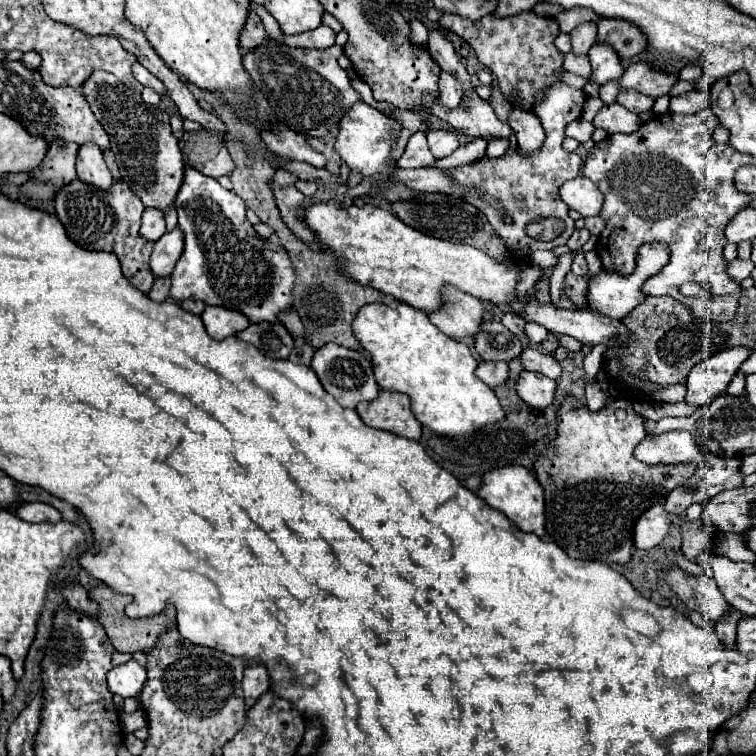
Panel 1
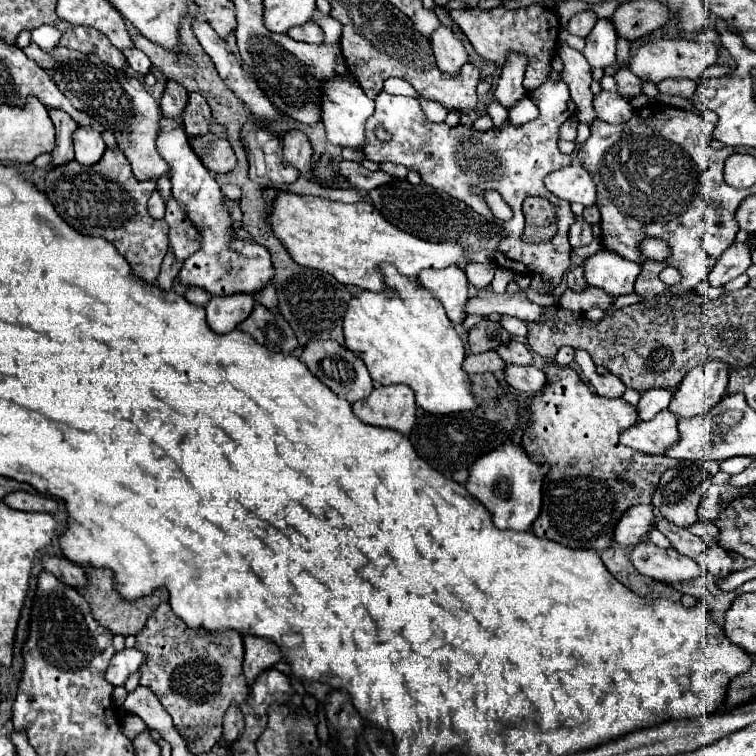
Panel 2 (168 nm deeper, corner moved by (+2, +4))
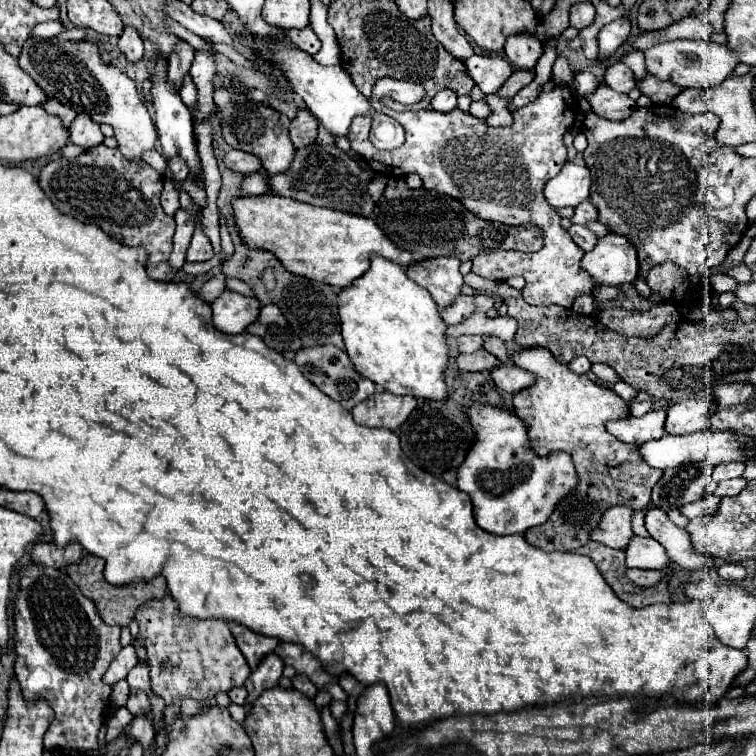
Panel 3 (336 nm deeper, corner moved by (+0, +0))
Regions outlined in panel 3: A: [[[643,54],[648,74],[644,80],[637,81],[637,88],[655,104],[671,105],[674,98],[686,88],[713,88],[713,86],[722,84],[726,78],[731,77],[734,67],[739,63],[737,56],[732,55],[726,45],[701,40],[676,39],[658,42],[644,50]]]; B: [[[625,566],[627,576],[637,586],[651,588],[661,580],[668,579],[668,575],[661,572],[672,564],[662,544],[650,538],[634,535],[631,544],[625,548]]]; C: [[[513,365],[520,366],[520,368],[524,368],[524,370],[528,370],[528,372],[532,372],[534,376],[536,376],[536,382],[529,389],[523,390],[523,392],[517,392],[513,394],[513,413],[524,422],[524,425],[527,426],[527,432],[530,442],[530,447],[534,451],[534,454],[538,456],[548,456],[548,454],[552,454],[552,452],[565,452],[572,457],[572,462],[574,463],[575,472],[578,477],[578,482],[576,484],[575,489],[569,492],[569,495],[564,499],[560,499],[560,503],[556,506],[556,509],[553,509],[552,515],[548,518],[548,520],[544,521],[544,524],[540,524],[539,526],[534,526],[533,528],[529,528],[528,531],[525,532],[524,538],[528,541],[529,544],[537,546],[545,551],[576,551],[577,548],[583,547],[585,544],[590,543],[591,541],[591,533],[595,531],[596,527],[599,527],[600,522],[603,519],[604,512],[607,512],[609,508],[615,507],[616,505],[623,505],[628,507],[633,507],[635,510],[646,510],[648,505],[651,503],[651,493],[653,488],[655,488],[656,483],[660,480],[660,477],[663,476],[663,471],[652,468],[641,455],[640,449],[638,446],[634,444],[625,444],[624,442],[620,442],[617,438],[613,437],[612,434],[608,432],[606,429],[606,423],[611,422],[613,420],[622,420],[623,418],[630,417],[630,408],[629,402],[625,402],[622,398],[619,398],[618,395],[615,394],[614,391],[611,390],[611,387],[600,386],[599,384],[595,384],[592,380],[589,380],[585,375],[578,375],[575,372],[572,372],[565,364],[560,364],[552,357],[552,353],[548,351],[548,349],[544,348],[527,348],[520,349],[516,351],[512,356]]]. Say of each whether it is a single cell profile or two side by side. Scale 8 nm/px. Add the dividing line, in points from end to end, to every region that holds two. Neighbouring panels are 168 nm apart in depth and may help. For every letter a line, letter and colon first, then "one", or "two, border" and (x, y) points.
A: two, border (648, 74), (654, 75), (659, 79), (668, 80), (682, 89)
B: two, border (627, 568), (643, 569), (659, 571)
C: one

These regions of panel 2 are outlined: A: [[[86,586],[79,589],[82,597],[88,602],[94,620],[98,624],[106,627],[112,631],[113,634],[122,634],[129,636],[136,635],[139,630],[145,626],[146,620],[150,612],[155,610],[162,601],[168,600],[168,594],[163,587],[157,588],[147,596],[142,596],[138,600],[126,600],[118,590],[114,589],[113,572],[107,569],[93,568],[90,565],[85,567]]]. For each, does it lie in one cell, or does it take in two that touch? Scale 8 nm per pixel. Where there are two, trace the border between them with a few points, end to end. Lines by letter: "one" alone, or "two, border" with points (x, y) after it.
A: one

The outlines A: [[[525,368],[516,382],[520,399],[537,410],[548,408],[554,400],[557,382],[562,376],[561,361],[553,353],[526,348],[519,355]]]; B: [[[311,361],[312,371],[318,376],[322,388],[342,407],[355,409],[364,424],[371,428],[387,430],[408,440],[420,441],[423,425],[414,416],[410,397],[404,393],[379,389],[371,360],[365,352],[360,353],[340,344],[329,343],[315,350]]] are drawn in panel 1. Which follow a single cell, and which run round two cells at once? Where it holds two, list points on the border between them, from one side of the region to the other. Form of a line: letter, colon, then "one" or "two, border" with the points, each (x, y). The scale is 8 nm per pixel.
A: two, border (525, 371), (539, 372), (555, 380)
B: two, border (380, 389), (374, 399), (363, 400), (355, 408)

